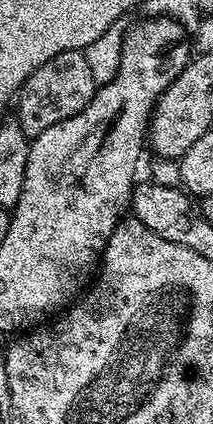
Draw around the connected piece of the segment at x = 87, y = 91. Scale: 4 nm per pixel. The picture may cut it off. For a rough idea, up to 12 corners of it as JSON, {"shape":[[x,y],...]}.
{"shape":[[81,49],[36,67],[16,94],[28,138],[94,97]]}

